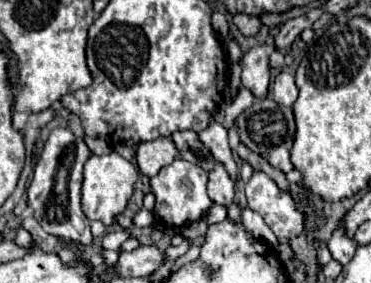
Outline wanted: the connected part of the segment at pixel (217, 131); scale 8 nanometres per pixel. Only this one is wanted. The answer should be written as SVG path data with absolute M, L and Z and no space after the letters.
M213 121L205 131L199 133L199 139L211 149L211 153L215 155L215 159L225 165L229 177L237 183L237 181L239 181L239 167L235 165L231 147L229 147L229 143L227 143L227 129L225 129L221 123Z

